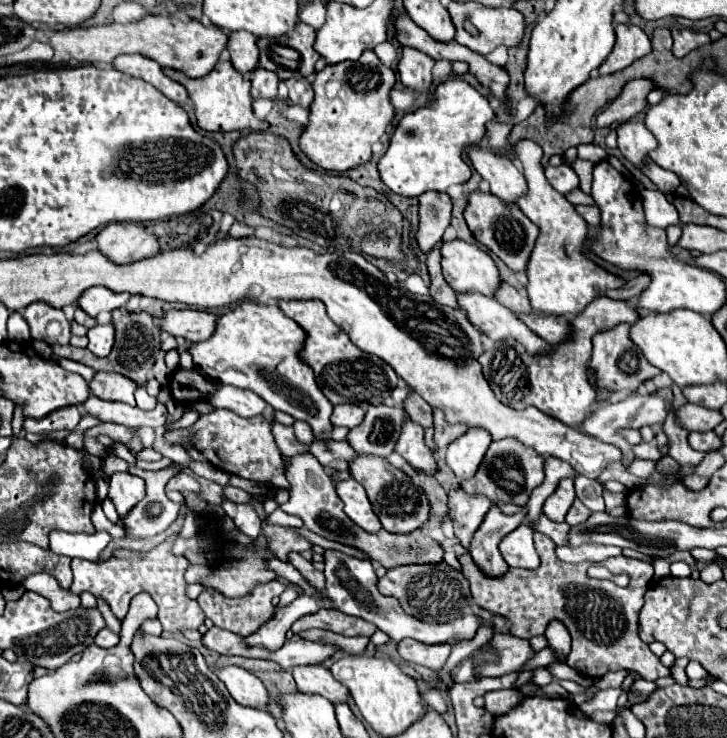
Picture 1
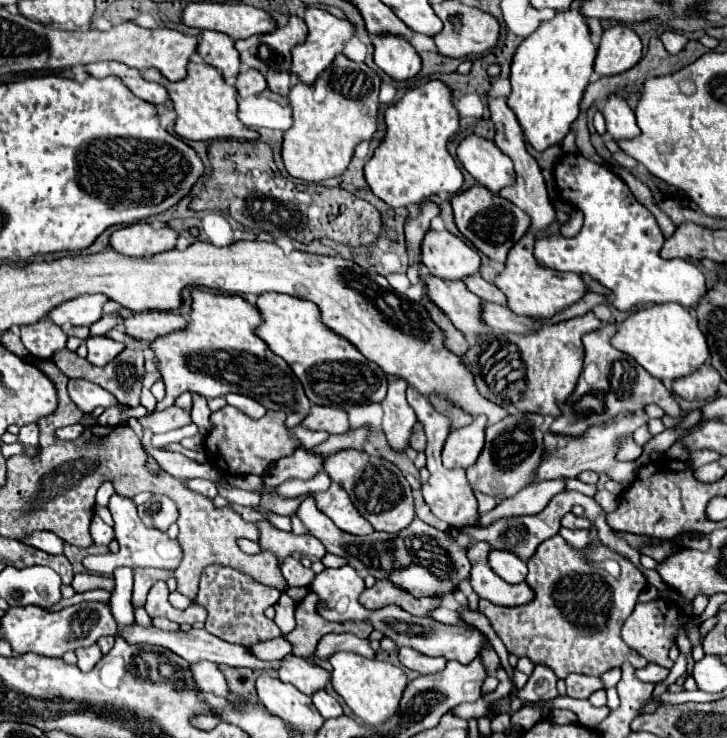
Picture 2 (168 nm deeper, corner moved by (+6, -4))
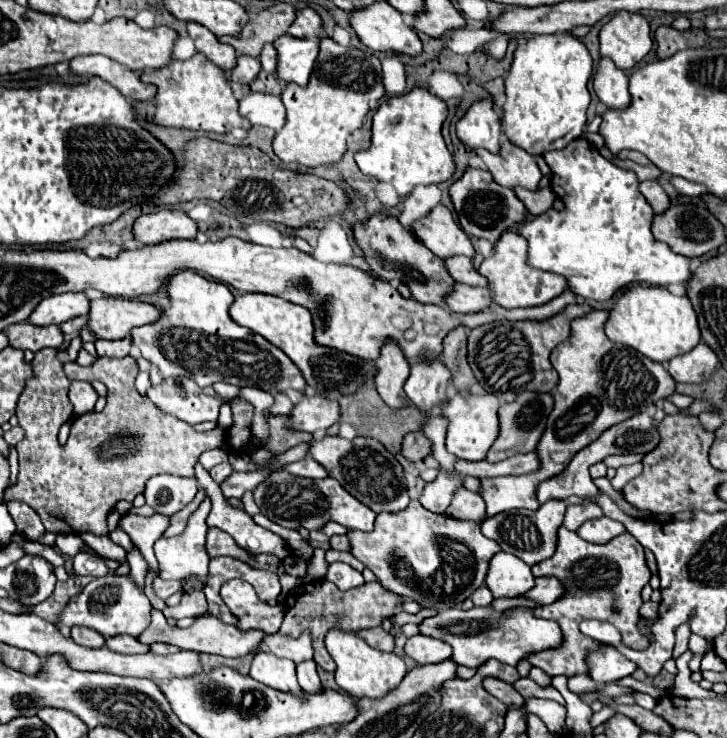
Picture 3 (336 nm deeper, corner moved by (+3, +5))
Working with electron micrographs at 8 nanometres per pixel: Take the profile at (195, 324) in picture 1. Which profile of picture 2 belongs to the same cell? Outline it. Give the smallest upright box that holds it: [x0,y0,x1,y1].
[123,311,187,341]

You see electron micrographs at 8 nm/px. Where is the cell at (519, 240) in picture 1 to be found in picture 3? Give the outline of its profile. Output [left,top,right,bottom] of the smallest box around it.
[450,168,526,244]

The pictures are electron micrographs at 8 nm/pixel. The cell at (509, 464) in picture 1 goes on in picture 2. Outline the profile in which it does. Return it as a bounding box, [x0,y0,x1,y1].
[467,413,543,501]

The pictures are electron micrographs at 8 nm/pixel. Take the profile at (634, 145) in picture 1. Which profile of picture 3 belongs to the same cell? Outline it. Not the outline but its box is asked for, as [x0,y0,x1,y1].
[594,56,630,108]

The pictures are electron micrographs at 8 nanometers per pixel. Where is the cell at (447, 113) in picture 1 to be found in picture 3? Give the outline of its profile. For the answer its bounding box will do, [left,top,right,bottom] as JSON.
[356,88,454,198]

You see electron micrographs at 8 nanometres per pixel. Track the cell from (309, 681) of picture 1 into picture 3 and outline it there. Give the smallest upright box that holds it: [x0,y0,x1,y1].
[264,630,312,662]

